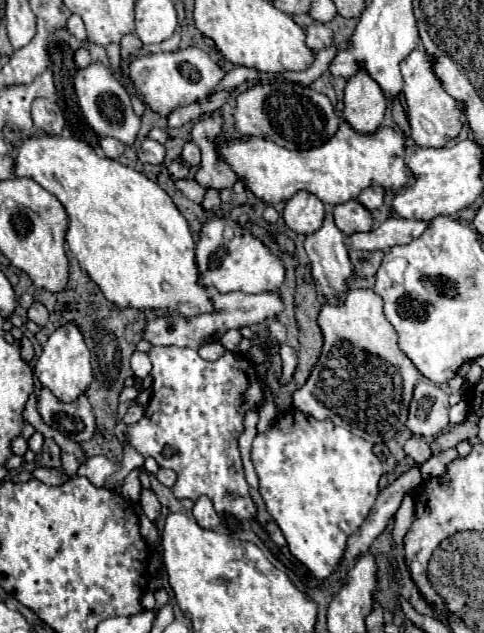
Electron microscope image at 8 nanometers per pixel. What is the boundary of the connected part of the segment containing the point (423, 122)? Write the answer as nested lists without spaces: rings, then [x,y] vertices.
[[[421,46],[415,48],[403,60],[401,74],[403,74],[403,82],[405,82],[403,94],[405,94],[407,112],[409,112],[411,138],[415,140],[415,144],[419,144],[423,148],[443,148],[449,142],[453,142],[463,128],[461,106],[441,88],[441,82],[435,78],[433,70],[431,70],[431,62]]]

